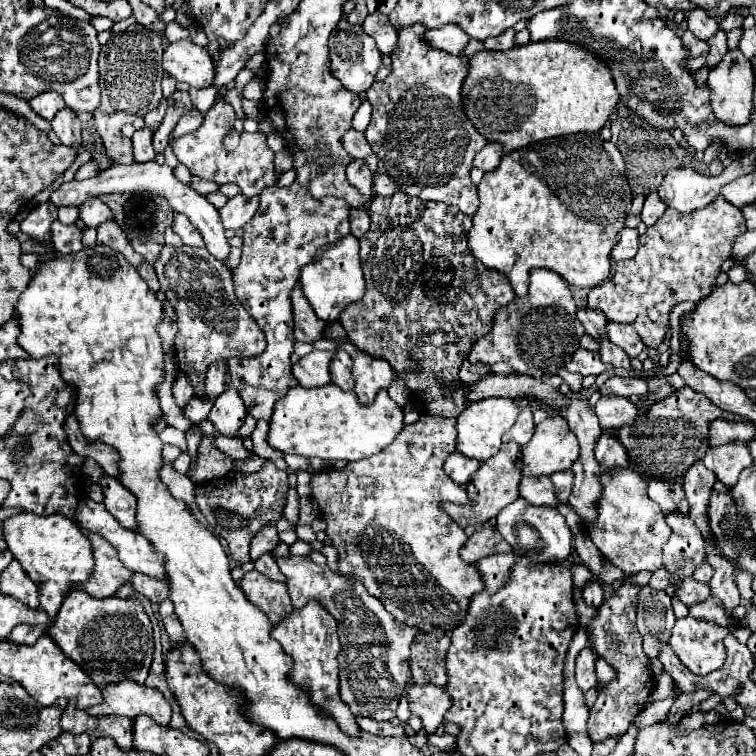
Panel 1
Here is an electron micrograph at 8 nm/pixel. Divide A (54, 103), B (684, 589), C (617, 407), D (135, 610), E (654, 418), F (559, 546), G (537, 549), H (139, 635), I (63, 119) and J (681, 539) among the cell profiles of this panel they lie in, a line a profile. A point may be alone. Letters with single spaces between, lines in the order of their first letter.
A
B
C
D H
E
F G
I
J

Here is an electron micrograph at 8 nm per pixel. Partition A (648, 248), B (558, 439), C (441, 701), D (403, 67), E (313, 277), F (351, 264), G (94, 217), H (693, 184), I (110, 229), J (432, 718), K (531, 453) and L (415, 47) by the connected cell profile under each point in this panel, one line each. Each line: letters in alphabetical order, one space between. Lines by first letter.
A
B K
C J
D L
E F
G
H
I

